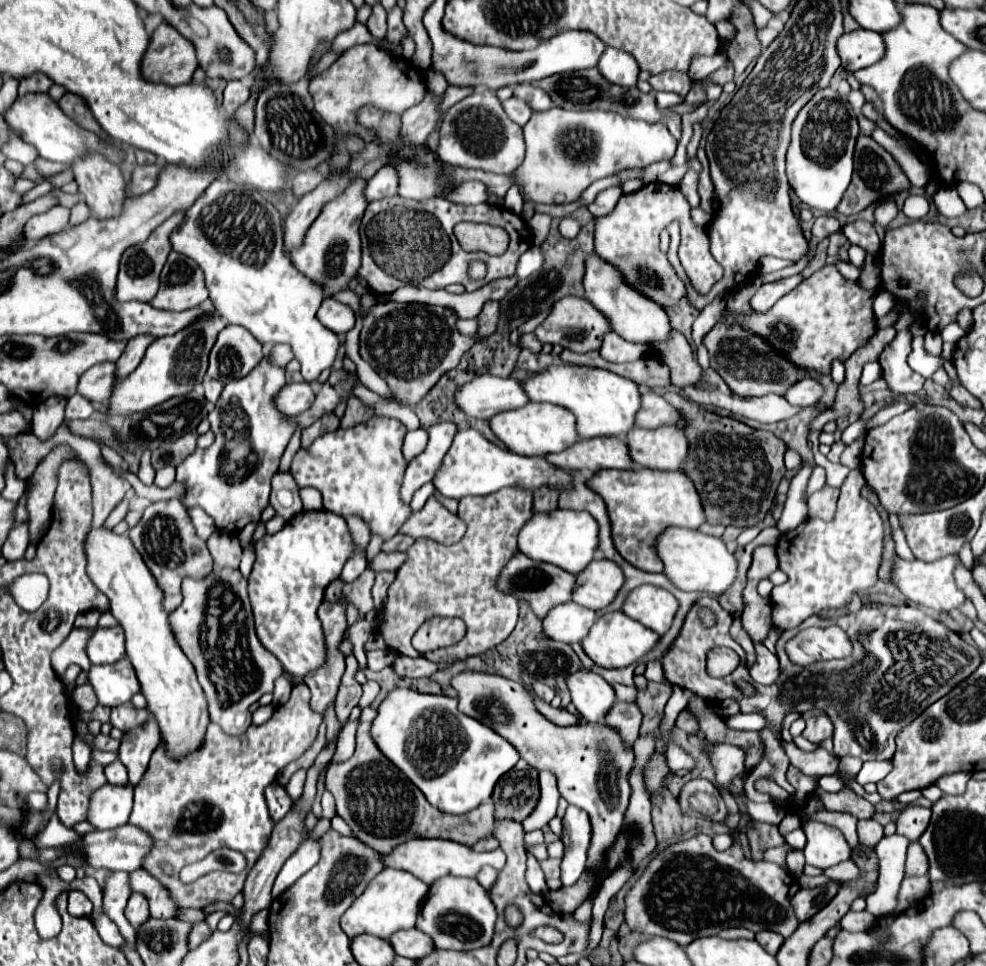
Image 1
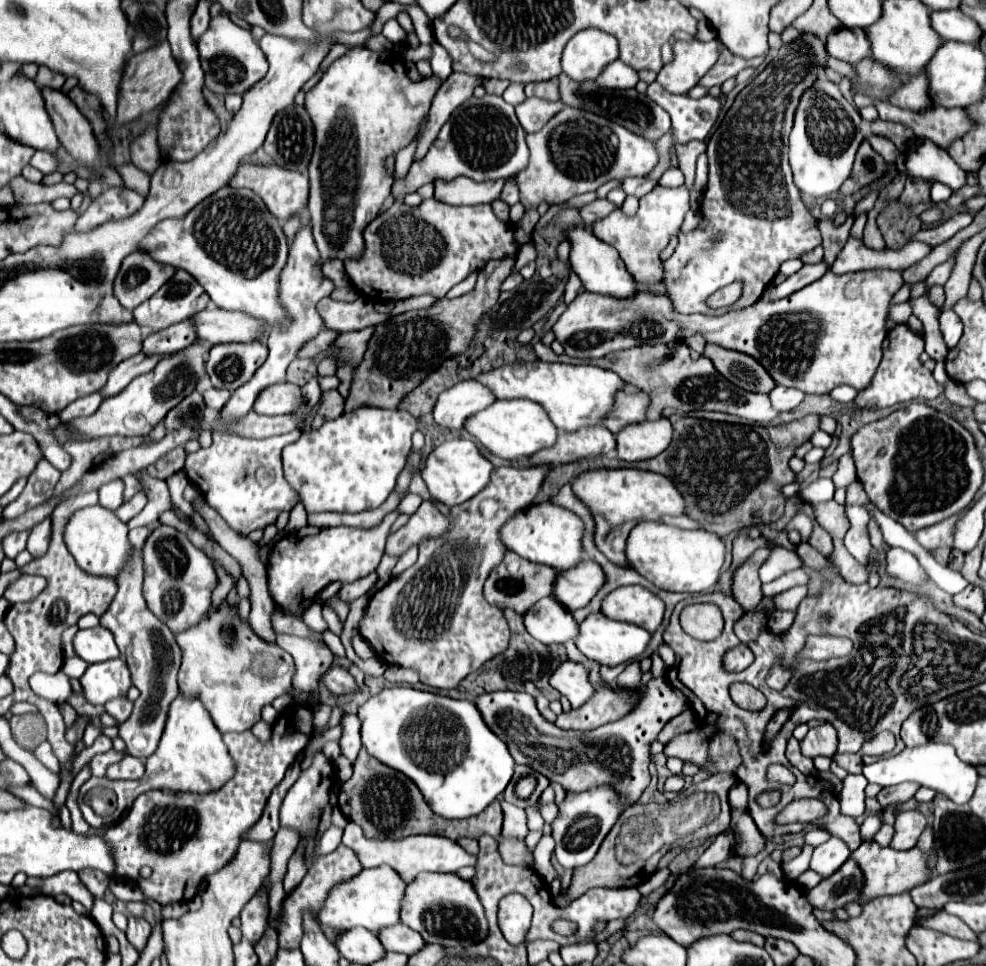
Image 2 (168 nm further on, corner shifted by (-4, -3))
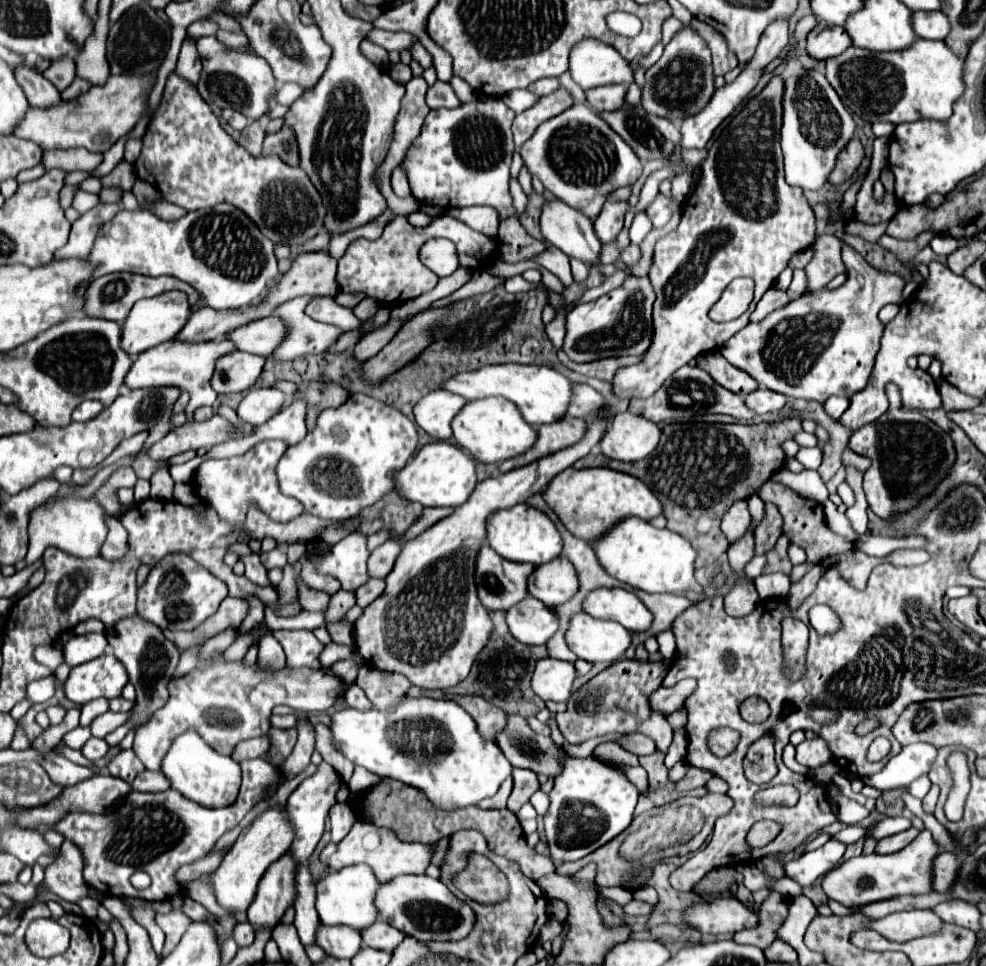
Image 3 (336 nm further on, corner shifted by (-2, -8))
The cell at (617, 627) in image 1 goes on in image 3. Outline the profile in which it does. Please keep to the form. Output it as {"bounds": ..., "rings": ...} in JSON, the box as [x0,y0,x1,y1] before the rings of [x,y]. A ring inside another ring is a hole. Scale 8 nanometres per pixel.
{"bounds":[566,613,630,663],"rings":[[[576,613],[566,631],[566,645],[588,663],[614,663],[630,645],[630,631],[618,623]]]}

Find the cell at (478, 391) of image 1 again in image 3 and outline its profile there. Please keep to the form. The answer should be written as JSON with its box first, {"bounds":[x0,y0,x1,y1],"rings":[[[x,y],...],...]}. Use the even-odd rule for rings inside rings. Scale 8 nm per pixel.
{"bounds":[414,389,466,439],"rings":[[[444,389],[428,393],[414,405],[416,425],[422,427],[430,437],[450,439],[452,437],[450,421],[464,407],[464,403],[466,403],[464,397],[448,393]]]}

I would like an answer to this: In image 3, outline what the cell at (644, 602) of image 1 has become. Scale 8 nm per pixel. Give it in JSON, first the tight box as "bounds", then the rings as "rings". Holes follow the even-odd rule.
{"bounds":[582,587,652,631],"rings":[[[600,587],[586,595],[582,609],[604,621],[616,621],[628,631],[646,631],[652,625],[652,613],[630,591]]]}

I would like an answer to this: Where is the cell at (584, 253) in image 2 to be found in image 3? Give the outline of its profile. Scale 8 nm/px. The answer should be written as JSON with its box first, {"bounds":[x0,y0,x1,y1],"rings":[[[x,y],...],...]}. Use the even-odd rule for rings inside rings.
{"bounds":[540,199,602,265],"rings":[[[554,199],[544,203],[540,231],[548,243],[564,251],[568,257],[576,257],[586,265],[598,261],[602,243],[596,239],[592,221],[564,201]]]}

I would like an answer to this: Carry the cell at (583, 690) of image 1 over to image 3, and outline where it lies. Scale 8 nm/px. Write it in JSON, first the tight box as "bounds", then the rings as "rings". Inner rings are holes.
{"bounds":[532,657,576,701],"rings":[[[544,657],[536,661],[536,669],[532,675],[532,691],[542,701],[568,701],[570,687],[576,677],[576,669],[568,661]]]}

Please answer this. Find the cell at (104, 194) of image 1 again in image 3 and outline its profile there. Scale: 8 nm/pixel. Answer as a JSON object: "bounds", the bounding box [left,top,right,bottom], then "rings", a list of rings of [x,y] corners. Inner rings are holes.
{"bounds":[14,65,60,109],"rings":[[[18,65],[14,69],[14,75],[16,75],[16,81],[22,87],[22,91],[32,107],[46,109],[46,107],[60,103],[60,93],[56,91],[56,87],[42,73],[38,73],[34,67]]]}

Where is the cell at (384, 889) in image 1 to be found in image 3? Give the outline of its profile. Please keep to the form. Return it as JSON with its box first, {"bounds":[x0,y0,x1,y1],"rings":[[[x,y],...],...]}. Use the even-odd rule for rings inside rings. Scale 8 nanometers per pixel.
{"bounds":[316,865,380,929],"rings":[[[350,865],[340,871],[328,871],[316,883],[316,911],[326,925],[348,925],[352,929],[364,929],[376,921],[374,895],[380,883],[376,881],[372,869],[366,865]]]}

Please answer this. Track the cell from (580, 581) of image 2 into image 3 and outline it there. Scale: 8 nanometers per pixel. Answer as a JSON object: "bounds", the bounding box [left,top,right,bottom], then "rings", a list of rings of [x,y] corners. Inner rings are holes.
{"bounds":[528,557,578,607],"rings":[[[566,557],[536,565],[528,577],[528,593],[548,607],[566,603],[578,591],[578,575]]]}

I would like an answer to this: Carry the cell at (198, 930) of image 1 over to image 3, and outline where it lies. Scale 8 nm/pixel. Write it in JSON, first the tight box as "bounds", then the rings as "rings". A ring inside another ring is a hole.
{"bounds":[212,805,294,913],"rings":[[[282,805],[268,807],[246,829],[242,829],[242,833],[236,839],[236,843],[232,845],[230,853],[224,857],[220,867],[212,873],[214,893],[216,893],[218,903],[224,909],[234,911],[234,913],[244,913],[248,909],[248,905],[252,903],[252,899],[256,895],[258,881],[262,879],[266,869],[290,849],[292,837],[294,837],[292,833],[294,833],[294,829],[288,823],[288,819],[284,817],[284,807]]]}

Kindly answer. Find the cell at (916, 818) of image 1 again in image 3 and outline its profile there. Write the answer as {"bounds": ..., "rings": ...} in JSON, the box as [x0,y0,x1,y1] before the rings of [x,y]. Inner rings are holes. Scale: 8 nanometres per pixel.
{"bounds":[876,829,920,853],"rings":[[[908,829],[908,831],[902,831],[902,833],[896,833],[896,835],[890,835],[890,837],[884,837],[876,843],[876,853],[896,853],[900,849],[904,849],[908,843],[914,841],[914,837],[918,835],[920,831],[918,829]]]}

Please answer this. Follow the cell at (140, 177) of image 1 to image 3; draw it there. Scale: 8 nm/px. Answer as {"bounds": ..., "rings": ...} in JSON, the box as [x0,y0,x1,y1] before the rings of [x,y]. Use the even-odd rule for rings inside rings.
{"bounds":[52,205,120,261],"rings":[[[98,205],[96,209],[90,209],[88,213],[84,213],[78,221],[72,223],[72,231],[70,231],[70,239],[68,243],[56,251],[54,259],[52,261],[62,261],[62,259],[84,259],[88,257],[92,245],[94,245],[94,239],[96,239],[96,233],[98,233],[98,227],[104,223],[104,221],[110,221],[116,211],[120,209],[120,205]]]}

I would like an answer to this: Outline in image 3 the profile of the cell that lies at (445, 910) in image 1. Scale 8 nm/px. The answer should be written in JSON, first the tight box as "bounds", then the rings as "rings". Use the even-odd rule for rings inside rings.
{"bounds":[374,875,476,943],"rings":[[[400,875],[394,881],[382,883],[374,901],[380,921],[386,921],[388,925],[424,943],[464,939],[476,921],[476,915],[472,915],[466,901],[452,895],[440,879],[432,879],[428,875]]]}

